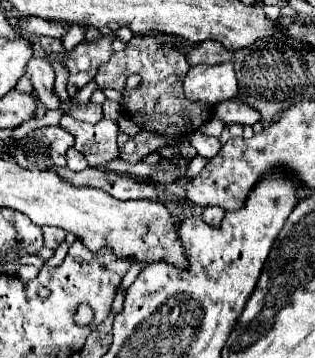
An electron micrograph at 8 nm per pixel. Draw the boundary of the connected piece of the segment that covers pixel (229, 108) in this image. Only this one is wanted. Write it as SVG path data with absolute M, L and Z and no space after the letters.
M221 101L217 105L217 119L221 119L225 125L253 125L261 119L261 115L257 109L245 105L243 101Z

